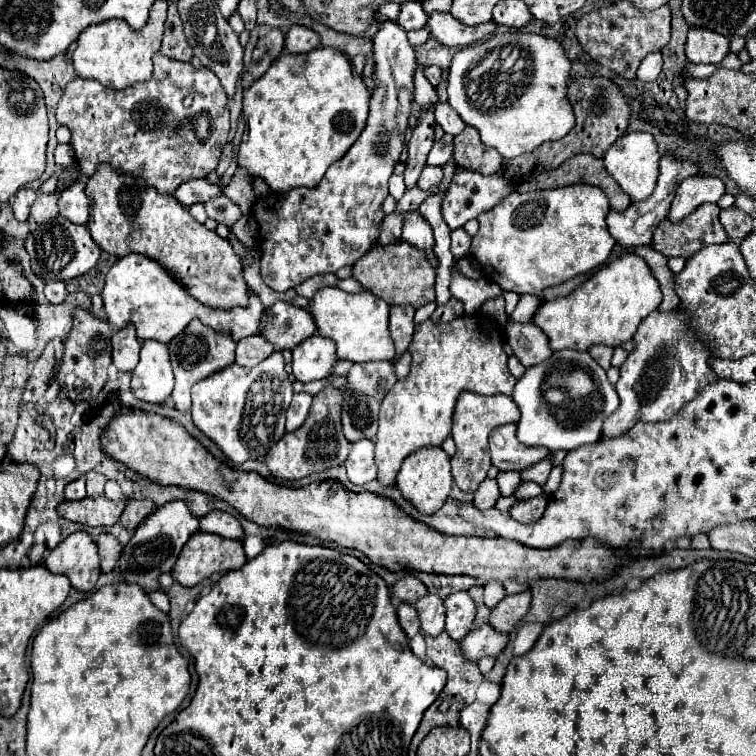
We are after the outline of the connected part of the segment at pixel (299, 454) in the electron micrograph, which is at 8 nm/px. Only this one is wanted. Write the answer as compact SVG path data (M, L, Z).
M327 386L325 390L313 396L313 406L303 426L297 428L295 432L287 432L265 458L265 464L275 478L299 480L333 466L341 466L347 460L351 444L341 432L341 404L343 404L341 390L333 386Z

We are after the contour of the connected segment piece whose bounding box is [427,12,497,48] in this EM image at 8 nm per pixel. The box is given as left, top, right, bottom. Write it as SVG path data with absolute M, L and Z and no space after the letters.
M435 12L429 16L427 26L431 28L431 36L437 38L441 44L463 48L463 46L471 46L471 44L479 42L487 34L493 34L497 28L497 22L491 20L485 24L479 24L479 26L467 26L467 24L455 20L451 14Z

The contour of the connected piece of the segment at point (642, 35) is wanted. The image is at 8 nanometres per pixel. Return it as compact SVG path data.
M615 2L607 8L587 12L575 28L575 36L583 50L601 66L613 70L625 80L635 80L641 60L651 52L661 52L671 38L671 12L669 6L639 12L627 2Z

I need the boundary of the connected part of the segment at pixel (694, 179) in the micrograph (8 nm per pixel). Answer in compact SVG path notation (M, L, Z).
M691 176L679 184L677 196L671 204L671 212L669 212L667 220L669 222L683 220L697 206L701 206L705 202L717 202L723 192L725 192L725 184L719 178Z

